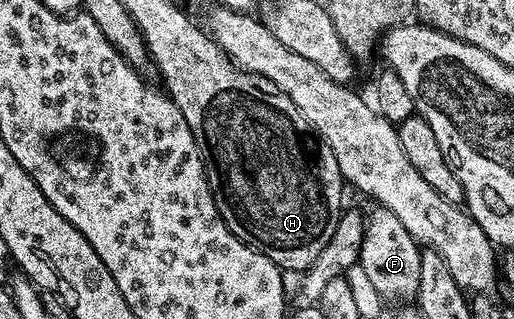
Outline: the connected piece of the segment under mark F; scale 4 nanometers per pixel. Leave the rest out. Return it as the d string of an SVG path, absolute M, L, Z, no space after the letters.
M375 207L367 221L367 230L361 233L358 264L365 269L384 302L414 302L418 298L422 258L420 242L414 241L409 231L401 227L401 219L391 209Z

